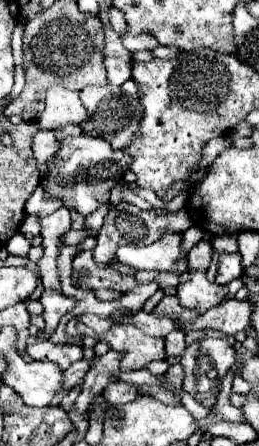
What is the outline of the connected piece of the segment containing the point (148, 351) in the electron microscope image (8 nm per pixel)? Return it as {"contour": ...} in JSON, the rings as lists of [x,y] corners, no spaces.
{"contour":[[[80,321],[76,327],[82,335],[94,337],[96,341],[104,341],[110,345],[110,349],[114,349],[118,353],[126,353],[126,355],[122,355],[122,361],[120,361],[122,371],[142,369],[146,363],[166,357],[164,339],[144,335],[144,331],[134,327],[132,323],[114,323],[110,327],[110,331],[102,333],[102,335],[94,333],[90,327],[86,327]]]}

